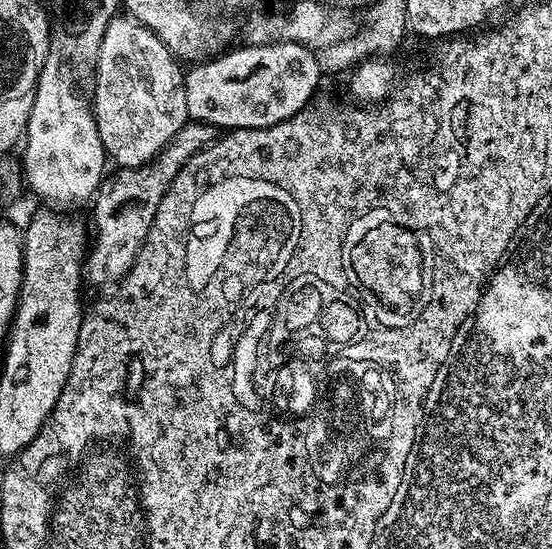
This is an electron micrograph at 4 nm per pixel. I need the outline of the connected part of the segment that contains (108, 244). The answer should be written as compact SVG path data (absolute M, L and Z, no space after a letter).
M188 123L165 143L158 157L154 157L148 165L140 169L116 168L116 173L108 172L96 189L89 217L89 248L83 263L83 275L88 286L111 285L122 281L123 276L131 270L136 255L141 251L145 239L149 235L149 227L153 227L153 219L157 215L157 207L161 207L161 199L170 187L171 181L177 179L181 167L206 149L216 140L216 126L206 123Z

